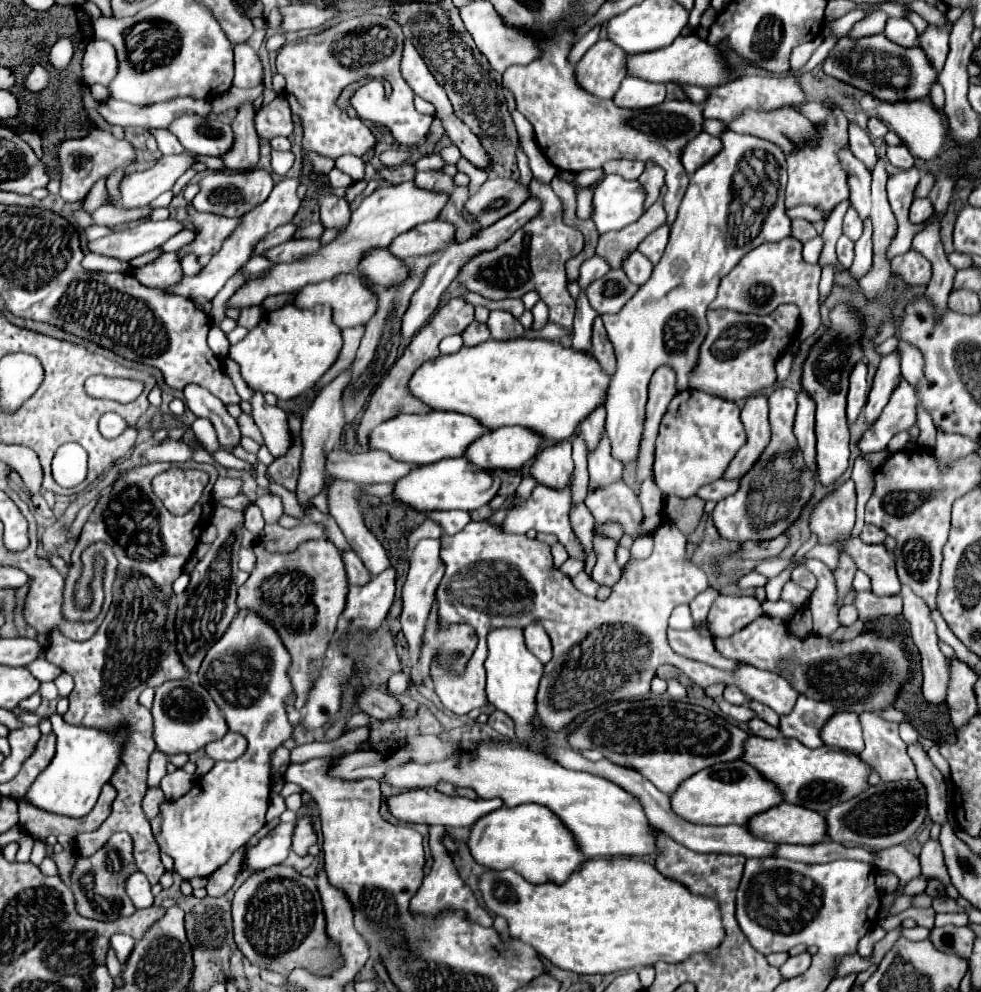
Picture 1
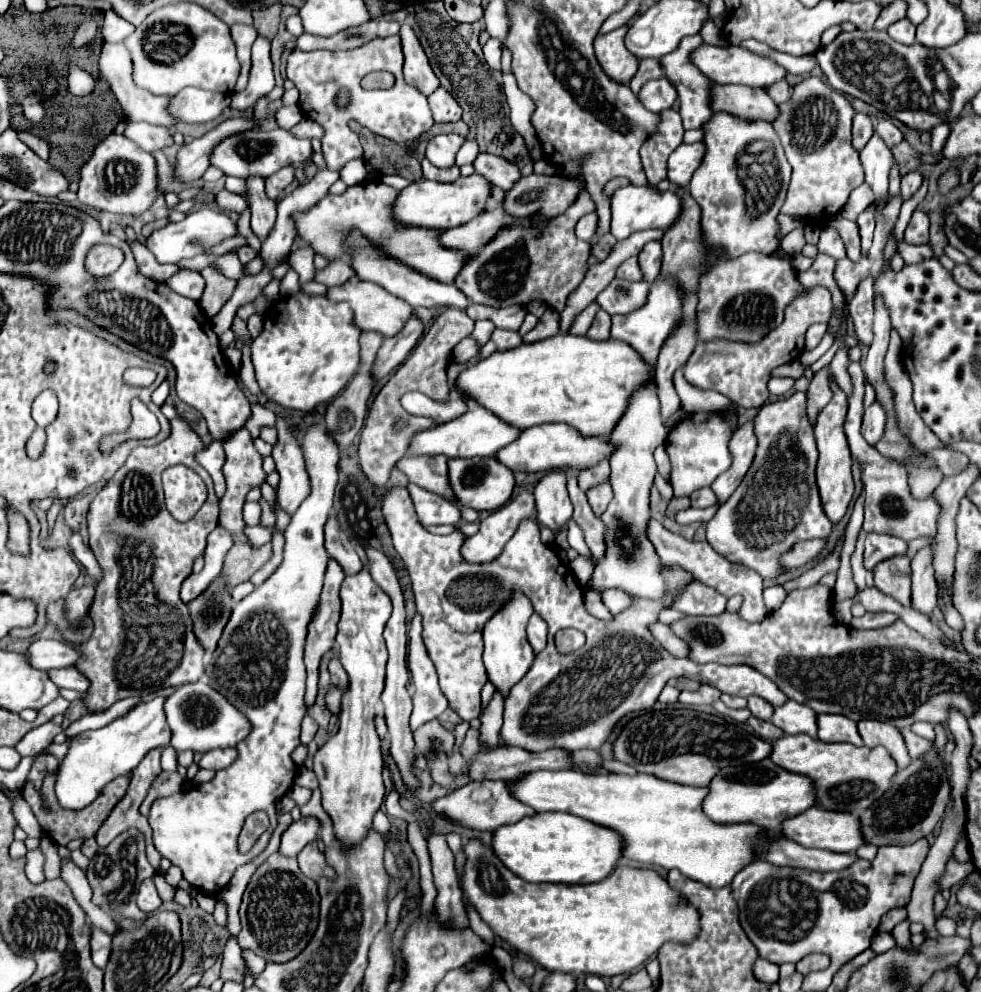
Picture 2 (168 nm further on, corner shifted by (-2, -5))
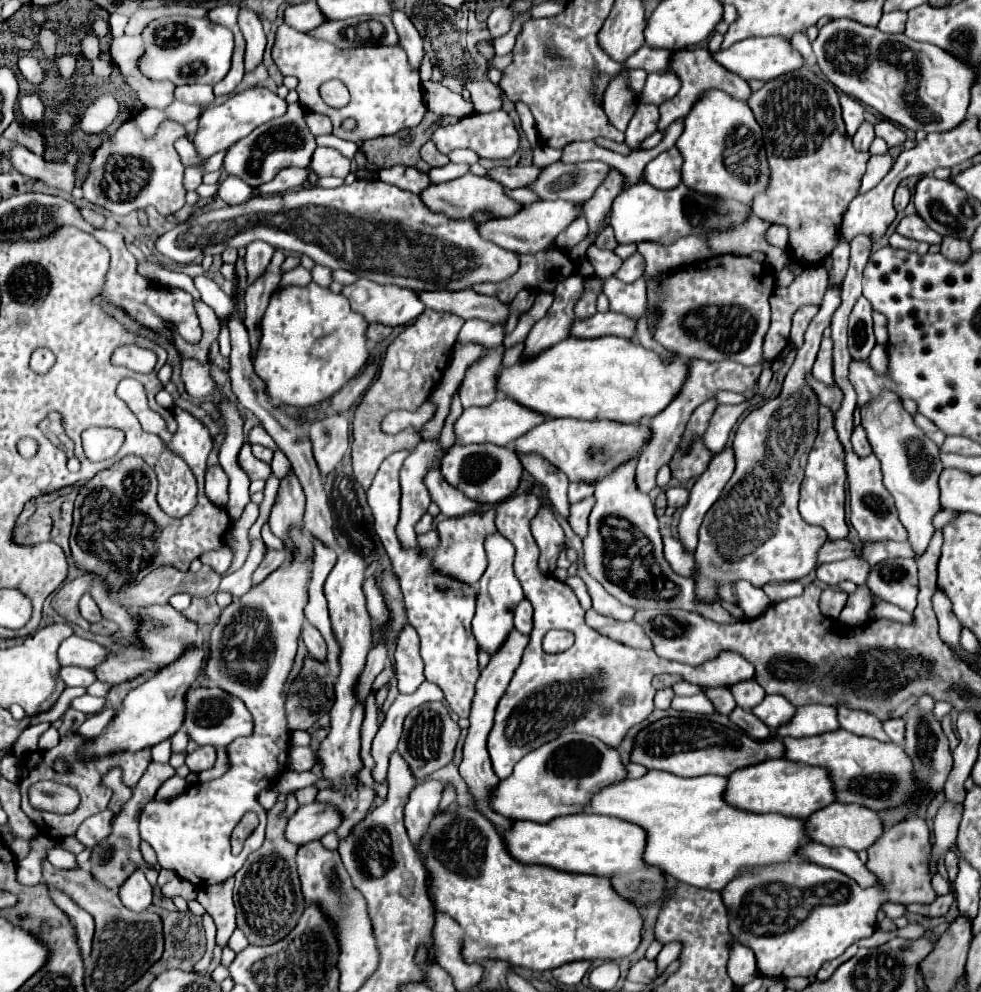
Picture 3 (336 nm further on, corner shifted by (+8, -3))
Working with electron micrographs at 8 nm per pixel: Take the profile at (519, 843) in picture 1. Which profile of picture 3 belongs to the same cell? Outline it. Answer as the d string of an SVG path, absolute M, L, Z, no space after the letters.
M567 814L553 818L547 824L537 824L529 820L513 820L511 828L501 830L507 852L523 864L549 866L563 872L593 874L593 876L613 876L613 886L617 892L637 906L649 902L661 902L665 896L665 880L659 868L647 866L641 860L645 848L645 832L631 822L597 816L597 814Z

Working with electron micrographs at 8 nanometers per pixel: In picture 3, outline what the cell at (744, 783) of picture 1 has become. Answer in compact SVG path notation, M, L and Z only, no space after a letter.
M785 758L765 760L749 768L739 768L727 776L725 802L737 810L753 814L783 814L793 818L809 818L813 812L829 806L835 800L833 784L825 768L815 768Z

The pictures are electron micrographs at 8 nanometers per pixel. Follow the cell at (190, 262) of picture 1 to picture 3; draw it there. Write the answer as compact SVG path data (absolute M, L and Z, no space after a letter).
M259 424L259 426L253 426L253 428L249 430L247 438L249 438L251 444L263 444L263 446L267 446L267 448L271 448L271 450L277 448L277 444L271 440L271 436L265 432L265 428L261 428L261 424Z

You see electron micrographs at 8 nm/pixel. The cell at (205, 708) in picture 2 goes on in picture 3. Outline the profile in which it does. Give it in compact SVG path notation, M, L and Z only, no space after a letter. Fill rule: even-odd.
M191 688L185 694L185 720L183 720L183 730L189 734L189 738L201 740L195 742L199 746L213 744L213 746L227 746L239 736L249 736L253 732L253 718L251 712L245 708L245 704L223 692L221 688ZM217 740L217 742L213 742Z

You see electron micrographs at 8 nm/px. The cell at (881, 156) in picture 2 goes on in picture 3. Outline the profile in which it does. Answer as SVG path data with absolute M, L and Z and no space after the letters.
M863 122L861 128L857 130L857 134L853 136L853 146L857 146L859 152L869 152L869 146L871 146L873 138L875 138L873 124L871 122Z

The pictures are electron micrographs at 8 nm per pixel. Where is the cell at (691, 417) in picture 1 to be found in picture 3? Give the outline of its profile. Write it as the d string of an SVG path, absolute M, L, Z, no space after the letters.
M697 440L697 444L693 444L693 448L689 448L689 454L685 452L685 456L681 456L681 444L677 446L677 452L673 454L673 460L669 462L671 468L671 476L679 482L687 482L691 478L699 478L705 468L709 466L713 454L711 450L703 444L703 440Z

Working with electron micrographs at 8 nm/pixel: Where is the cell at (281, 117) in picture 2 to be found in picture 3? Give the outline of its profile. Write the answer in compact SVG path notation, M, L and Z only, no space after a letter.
M249 88L241 94L231 96L227 102L223 104L211 104L203 110L203 114L199 116L199 130L193 136L193 146L199 158L209 158L217 152L225 152L231 144L235 144L237 140L241 140L243 136L251 134L257 126L283 116L287 110L287 102L279 98L275 92L269 92L265 88Z

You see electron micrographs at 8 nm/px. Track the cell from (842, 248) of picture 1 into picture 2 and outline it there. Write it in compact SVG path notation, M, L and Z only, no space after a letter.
M827 226L823 232L821 232L821 240L819 240L819 252L839 260L839 258L845 258L845 246L843 246L843 240L839 238L839 232L831 226Z

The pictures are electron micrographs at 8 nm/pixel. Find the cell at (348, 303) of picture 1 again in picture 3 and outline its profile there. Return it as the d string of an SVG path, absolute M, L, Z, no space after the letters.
M371 280L345 286L341 294L351 300L351 308L363 314L369 324L403 326L419 318L419 314L425 310L413 290L383 286Z

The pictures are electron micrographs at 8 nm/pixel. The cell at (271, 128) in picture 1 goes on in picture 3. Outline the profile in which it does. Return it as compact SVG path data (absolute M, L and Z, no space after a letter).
M307 112L305 114L305 122L307 122L307 128L313 132L313 136L321 136L321 134L329 134L331 132L331 120L323 114L313 114L313 112Z

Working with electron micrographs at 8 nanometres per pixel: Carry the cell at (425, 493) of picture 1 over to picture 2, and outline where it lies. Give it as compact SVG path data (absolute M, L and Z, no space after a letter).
M451 458L449 460L451 486L459 498L461 506L471 506L479 512L493 512L501 508L513 494L515 476L513 470L501 464L497 458Z

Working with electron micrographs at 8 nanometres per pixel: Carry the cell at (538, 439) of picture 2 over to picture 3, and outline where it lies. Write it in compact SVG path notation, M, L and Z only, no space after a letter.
M549 418L521 438L517 438L513 442L513 448L517 454L539 454L541 458L563 470L573 482L583 480L595 484L607 472L635 456L647 438L649 430L635 424L617 424L609 420L583 422L573 418Z

